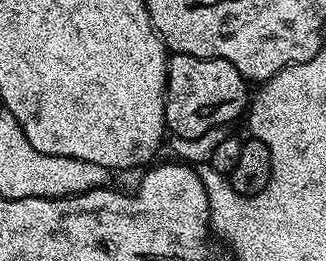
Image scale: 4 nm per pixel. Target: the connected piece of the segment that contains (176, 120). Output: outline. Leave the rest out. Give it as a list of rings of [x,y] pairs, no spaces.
[[[172,54],[167,60],[165,121],[172,136],[195,138],[214,127],[231,125],[249,107],[248,80],[229,61]]]

